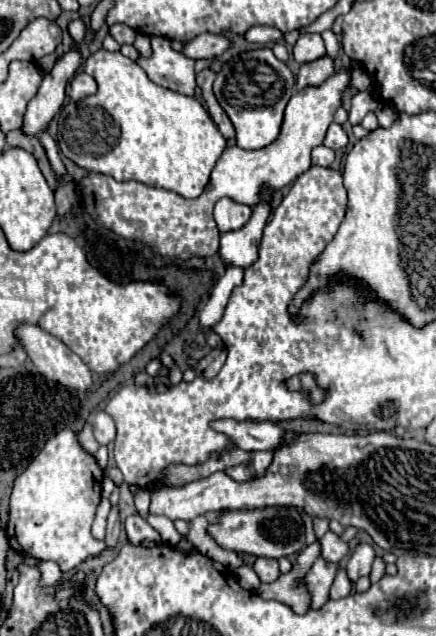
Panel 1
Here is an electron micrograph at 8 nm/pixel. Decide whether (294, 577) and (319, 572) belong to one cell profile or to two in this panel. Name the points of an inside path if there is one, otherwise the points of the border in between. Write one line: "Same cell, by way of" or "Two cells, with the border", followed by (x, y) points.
Two cells, with the border (309, 610), (311, 597), (302, 583), (302, 577), (304, 577), (312, 563), (320, 556)

